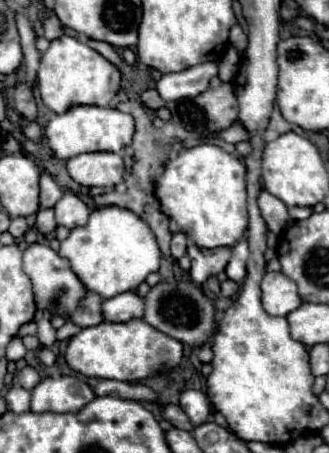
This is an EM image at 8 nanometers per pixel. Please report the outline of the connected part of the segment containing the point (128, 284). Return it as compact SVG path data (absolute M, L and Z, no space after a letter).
M108 205L94 209L84 227L74 227L60 245L60 257L70 261L72 271L88 291L108 299L122 291L134 291L148 273L158 271L160 251L148 223L130 209Z

